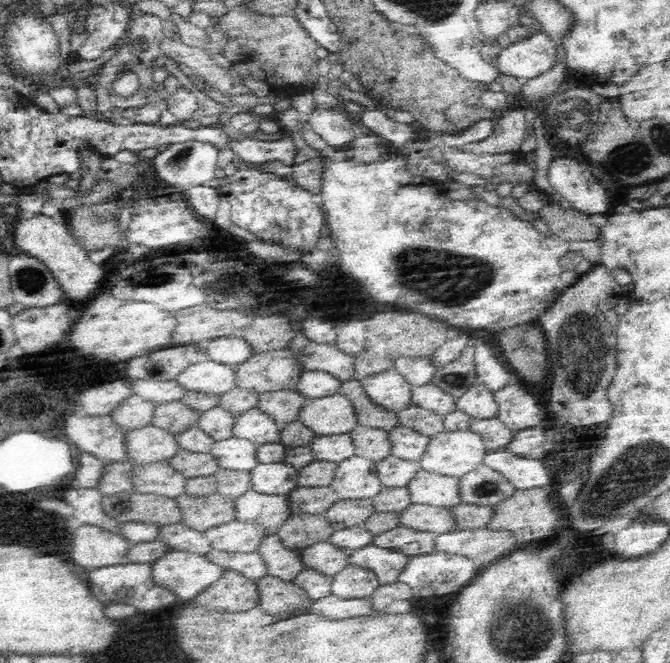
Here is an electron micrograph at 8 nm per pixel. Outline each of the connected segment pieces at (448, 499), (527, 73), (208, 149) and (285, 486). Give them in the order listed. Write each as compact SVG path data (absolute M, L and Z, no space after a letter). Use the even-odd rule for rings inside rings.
M424 470L418 473L408 486L413 503L442 508L462 503L458 478Z
M537 29L528 38L503 48L496 58L496 68L516 78L536 78L554 66L558 45L548 33Z
M188 140L188 142L180 142L165 146L160 152L150 160L160 179L165 180L170 186L181 189L183 193L184 186L194 188L196 186L208 185L209 181L218 175L218 167L216 166L217 158L220 150L210 142L199 142L199 140Z
M286 461L258 464L252 468L252 483L255 492L268 495L286 495L299 488L300 469Z

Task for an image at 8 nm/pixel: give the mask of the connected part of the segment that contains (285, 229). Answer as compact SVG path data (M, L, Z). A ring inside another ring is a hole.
M242 161L236 167L234 175L222 175L220 186L216 188L220 196L228 197L232 207L232 220L240 228L252 230L262 240L304 248L300 250L302 254L312 252L310 248L317 242L320 229L325 224L321 207L312 200L314 194L290 178L282 179L272 172L264 172L260 164Z

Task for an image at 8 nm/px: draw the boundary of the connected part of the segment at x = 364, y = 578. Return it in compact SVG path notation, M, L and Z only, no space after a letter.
M350 564L332 577L332 594L348 600L371 597L380 585L374 571Z

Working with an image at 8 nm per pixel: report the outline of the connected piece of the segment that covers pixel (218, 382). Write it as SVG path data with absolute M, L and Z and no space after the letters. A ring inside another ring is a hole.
M199 361L192 364L175 380L180 382L186 391L206 392L224 395L236 385L236 366L218 362Z

